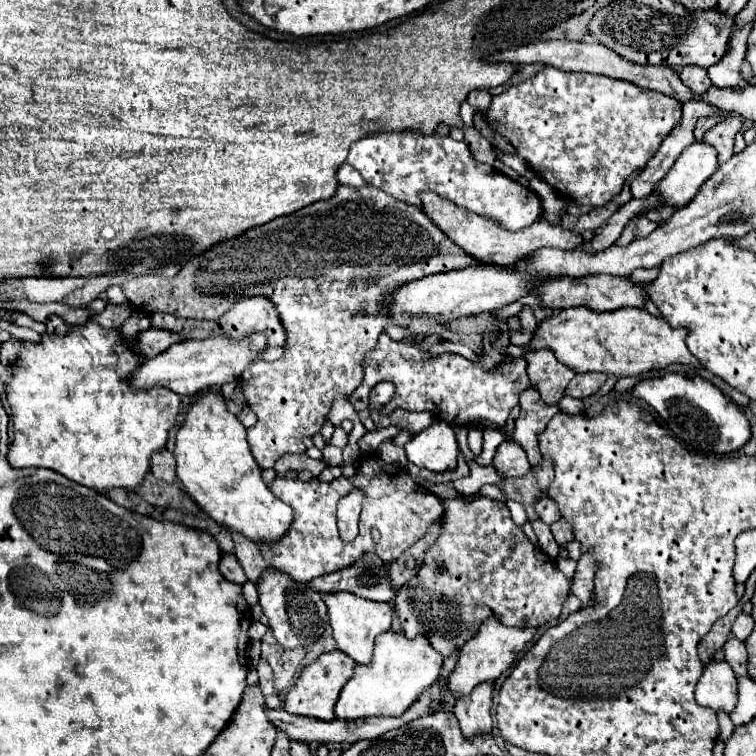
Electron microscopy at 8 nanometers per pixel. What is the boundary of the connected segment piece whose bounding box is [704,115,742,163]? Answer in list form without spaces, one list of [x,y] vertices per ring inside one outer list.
[[[726,115],[720,123],[716,123],[712,129],[706,131],[704,143],[710,143],[718,151],[718,161],[726,163],[734,151],[734,135],[740,131],[742,119],[738,115]]]

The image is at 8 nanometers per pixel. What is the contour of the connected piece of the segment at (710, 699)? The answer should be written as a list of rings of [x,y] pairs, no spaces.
[[[710,661],[696,685],[696,703],[712,711],[730,713],[736,707],[736,673],[722,661]]]

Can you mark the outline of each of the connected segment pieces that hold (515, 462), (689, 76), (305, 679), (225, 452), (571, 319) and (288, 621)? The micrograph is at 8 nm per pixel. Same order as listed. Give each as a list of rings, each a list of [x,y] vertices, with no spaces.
[[[504,441],[498,445],[492,465],[502,477],[524,477],[530,471],[526,453],[516,441]]]
[[[694,65],[692,67],[682,67],[680,69],[680,79],[694,95],[704,95],[704,91],[708,91],[712,87],[704,67],[694,67]]]
[[[332,651],[332,653],[320,655],[314,663],[310,663],[302,671],[302,675],[294,683],[294,687],[288,691],[286,701],[282,705],[284,711],[288,711],[292,715],[306,715],[306,717],[322,719],[322,721],[332,721],[334,719],[334,705],[338,701],[340,689],[354,675],[354,667],[356,667],[356,663],[352,663],[352,659],[348,655],[344,655],[342,651]]]
[[[214,393],[202,395],[184,415],[184,419],[180,419],[174,457],[178,463],[176,467],[178,481],[184,485],[192,501],[220,527],[236,531],[254,543],[268,543],[268,545],[276,543],[278,539],[284,537],[284,533],[288,533],[288,527],[294,519],[294,511],[292,507],[276,499],[272,491],[266,487],[266,483],[262,481],[262,469],[254,461],[246,441],[246,427],[226,409],[224,399],[220,395]]]
[[[570,307],[538,323],[530,343],[522,349],[526,353],[550,349],[556,359],[572,367],[574,373],[598,371],[608,377],[630,377],[650,369],[666,369],[672,363],[700,367],[684,339],[684,329],[672,329],[662,317],[654,317],[644,309],[622,307],[616,311],[590,311],[590,307]]]
[[[266,569],[260,583],[258,583],[258,593],[260,593],[260,605],[262,613],[268,617],[270,629],[284,649],[296,649],[296,647],[308,647],[318,637],[324,633],[328,625],[328,611],[326,603],[322,601],[320,593],[312,591],[306,587],[306,583],[296,583],[288,575],[280,571]]]

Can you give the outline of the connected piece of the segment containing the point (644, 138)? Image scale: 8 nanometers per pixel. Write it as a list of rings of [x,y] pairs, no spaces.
[[[546,65],[532,79],[492,97],[490,107],[484,111],[484,121],[492,131],[508,139],[530,169],[564,197],[578,205],[600,207],[622,191],[630,173],[648,165],[662,141],[680,121],[680,107],[682,103],[676,99],[660,95],[658,91],[640,89],[634,83],[592,73],[560,71]]]

